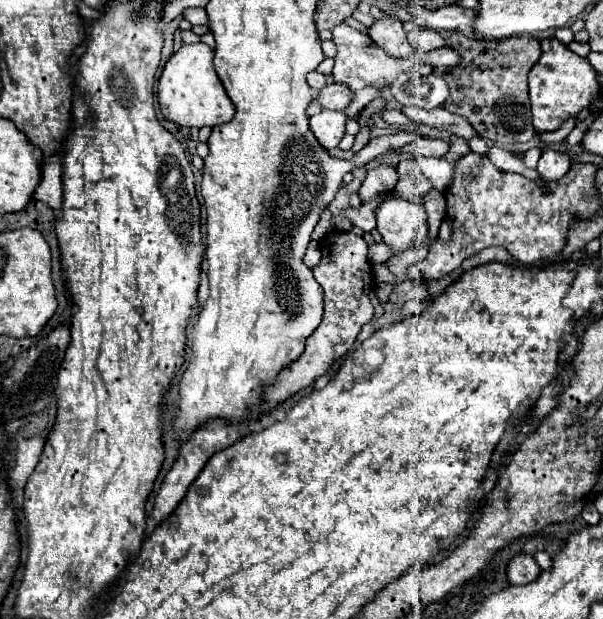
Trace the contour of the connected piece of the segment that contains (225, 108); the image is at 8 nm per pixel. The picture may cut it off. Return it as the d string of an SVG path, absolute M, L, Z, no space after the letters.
M203 42L181 46L179 52L175 52L167 60L157 84L157 102L165 120L187 128L203 128L203 126L213 128L229 122L235 114L233 102L229 100L215 72L213 50Z

